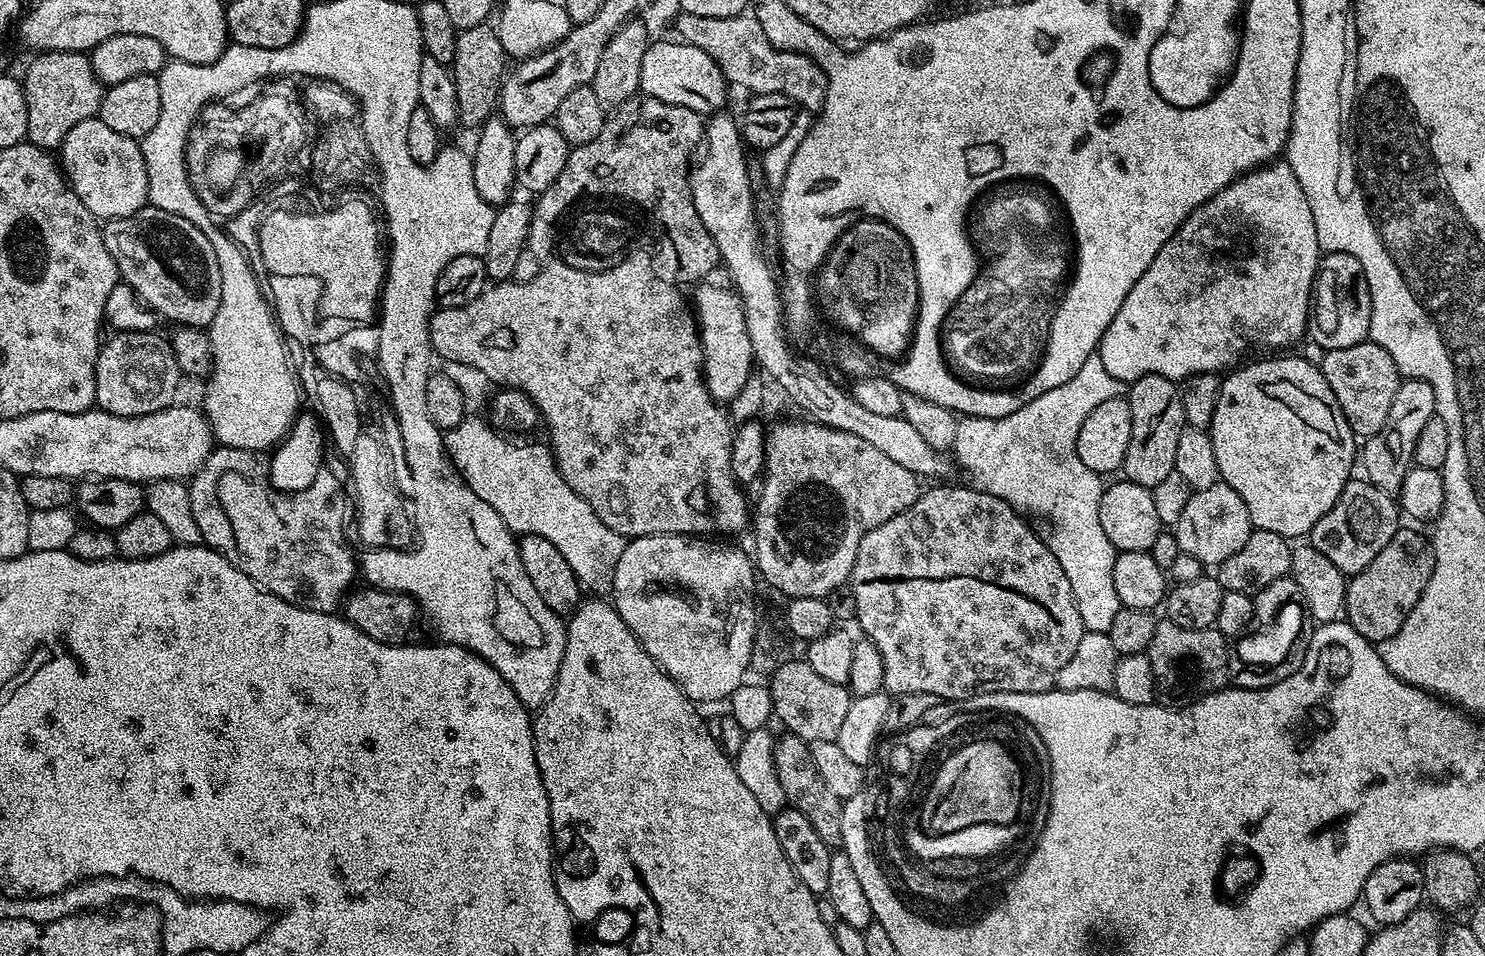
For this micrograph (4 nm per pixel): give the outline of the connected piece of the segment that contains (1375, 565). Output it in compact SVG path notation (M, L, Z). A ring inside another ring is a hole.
M1401 526L1394 538L1390 538L1386 547L1375 556L1374 562L1348 580L1343 610L1346 623L1377 646L1402 630L1402 622L1406 622L1410 610L1418 606L1418 598L1422 598L1422 590L1426 590L1426 582L1430 582L1434 570L1429 537L1408 527L1412 526Z

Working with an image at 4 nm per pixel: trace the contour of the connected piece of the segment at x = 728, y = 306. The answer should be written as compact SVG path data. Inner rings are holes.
M705 283L696 292L694 315L700 330L700 344L704 347L704 381L708 393L718 402L730 402L754 372L754 357L750 346L750 334L746 332L744 304L731 287L719 288Z

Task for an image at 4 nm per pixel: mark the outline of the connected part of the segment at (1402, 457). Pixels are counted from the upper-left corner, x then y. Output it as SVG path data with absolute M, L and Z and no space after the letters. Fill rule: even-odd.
M1401 379L1394 394L1394 402L1390 402L1390 414L1386 417L1386 426L1382 426L1378 434L1367 437L1362 444L1363 475L1368 481L1387 492L1399 493L1408 469L1413 467L1412 455L1414 442L1418 442L1418 433L1434 415L1436 415L1436 399L1430 382Z

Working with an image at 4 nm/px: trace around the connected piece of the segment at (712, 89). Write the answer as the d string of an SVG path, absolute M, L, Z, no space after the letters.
M679 39L656 40L649 43L646 54L642 54L642 78L640 92L674 106L686 106L701 114L715 114L725 107L730 85L724 79L722 70L702 50L693 44L686 44Z

